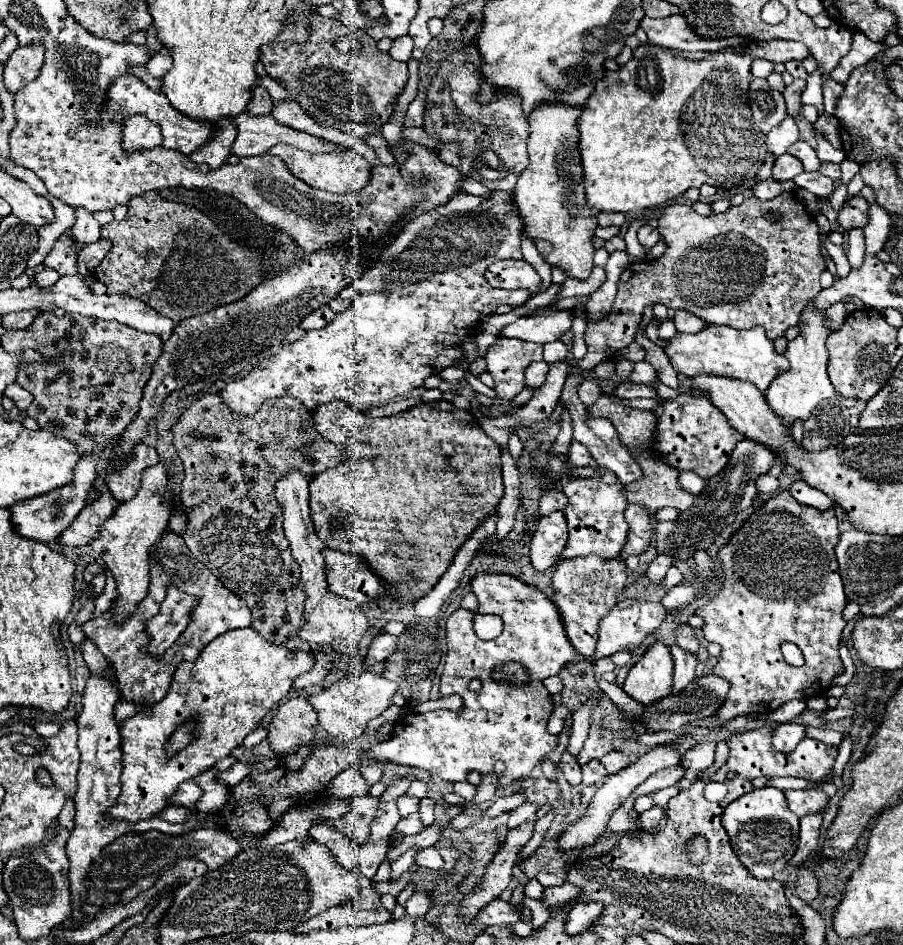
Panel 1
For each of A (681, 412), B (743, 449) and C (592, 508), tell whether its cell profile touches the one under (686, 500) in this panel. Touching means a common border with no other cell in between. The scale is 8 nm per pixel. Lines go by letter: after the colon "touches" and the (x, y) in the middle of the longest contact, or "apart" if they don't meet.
A: touches (656, 448)
B: touches (689, 507)
C: touches (625, 495)

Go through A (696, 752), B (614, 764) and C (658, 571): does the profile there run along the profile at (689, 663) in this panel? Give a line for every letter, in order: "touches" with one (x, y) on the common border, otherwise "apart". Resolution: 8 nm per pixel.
A: apart
B: apart
C: apart

